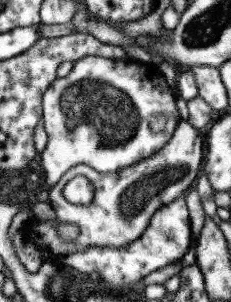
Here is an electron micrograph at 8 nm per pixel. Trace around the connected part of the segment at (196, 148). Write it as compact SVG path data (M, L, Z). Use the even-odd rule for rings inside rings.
M180 119L163 148L131 166L111 173L99 173L83 164L69 168L51 186L48 202L55 213L55 219L27 221L26 231L31 235L29 242L37 248L43 261L54 261L55 256L81 252L85 248L121 248L131 240L139 238L148 227L148 219L154 211L178 196L183 196L195 182L203 159L203 139L199 135L199 130ZM77 175L83 175L93 184L93 198L87 205L69 203L62 196L65 182ZM60 223L75 225L78 228L77 237L63 240L57 234Z

